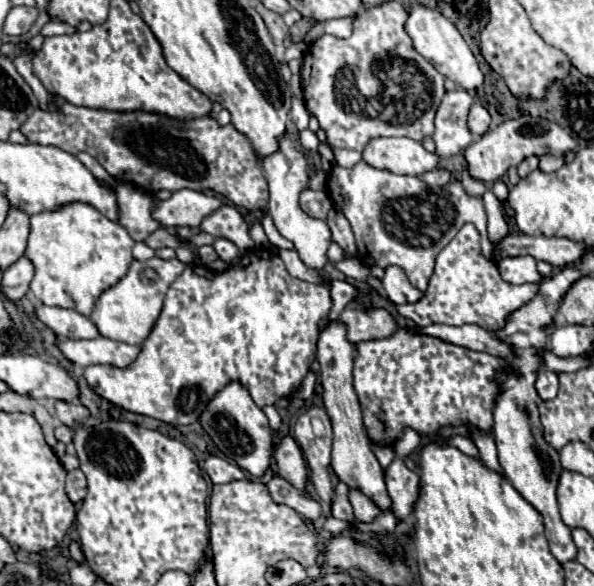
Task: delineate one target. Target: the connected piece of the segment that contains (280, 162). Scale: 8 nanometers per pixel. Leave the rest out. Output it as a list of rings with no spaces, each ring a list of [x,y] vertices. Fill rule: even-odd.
[[[289,133],[283,135],[283,143],[279,143],[279,151],[275,151],[275,155],[267,155],[267,159],[261,159],[261,169],[265,173],[265,179],[269,183],[269,193],[271,193],[267,211],[275,223],[277,231],[295,243],[295,249],[307,267],[323,269],[323,265],[327,263],[327,247],[331,243],[331,231],[325,221],[309,217],[299,205],[299,195],[309,183],[307,159],[297,149],[297,145]]]

